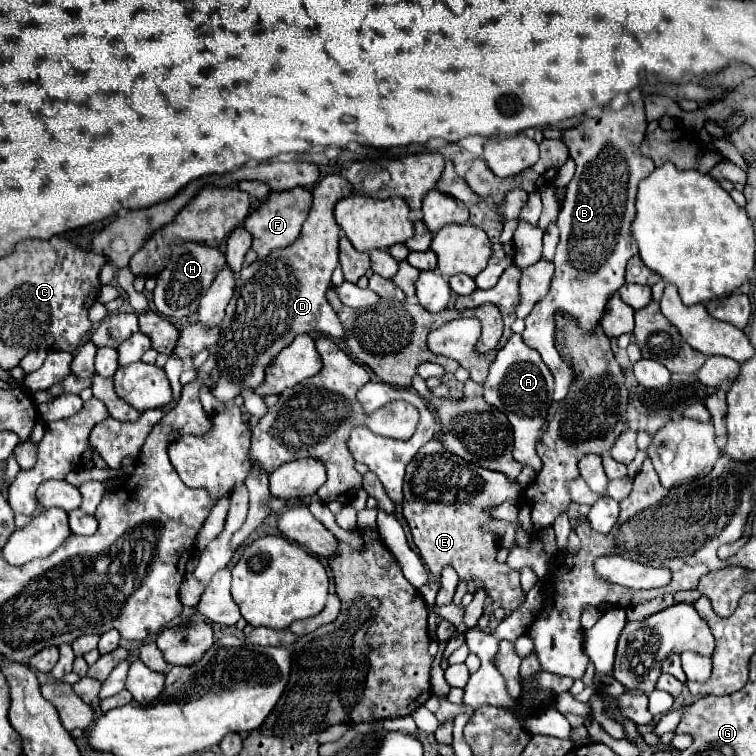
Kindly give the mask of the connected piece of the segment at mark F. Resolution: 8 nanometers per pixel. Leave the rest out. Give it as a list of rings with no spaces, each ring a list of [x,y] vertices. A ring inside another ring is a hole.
[[[293,188],[285,192],[271,192],[269,198],[245,220],[245,228],[249,228],[253,236],[253,250],[259,254],[259,258],[265,258],[271,250],[289,246],[301,232],[301,224],[307,218],[307,212],[311,208],[311,192],[305,188]]]

